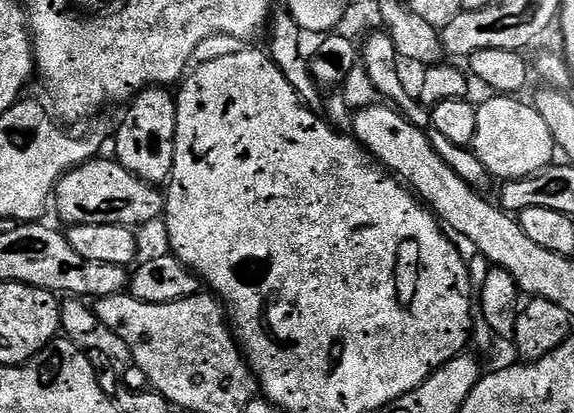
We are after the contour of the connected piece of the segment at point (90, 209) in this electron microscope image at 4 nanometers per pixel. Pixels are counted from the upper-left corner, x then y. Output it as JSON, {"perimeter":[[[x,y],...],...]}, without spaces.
{"perimeter":[[[94,158],[74,168],[60,180],[55,189],[57,216],[65,226],[123,226],[134,230],[140,224],[160,221],[165,211],[165,196],[160,187],[131,174],[116,159]]]}

